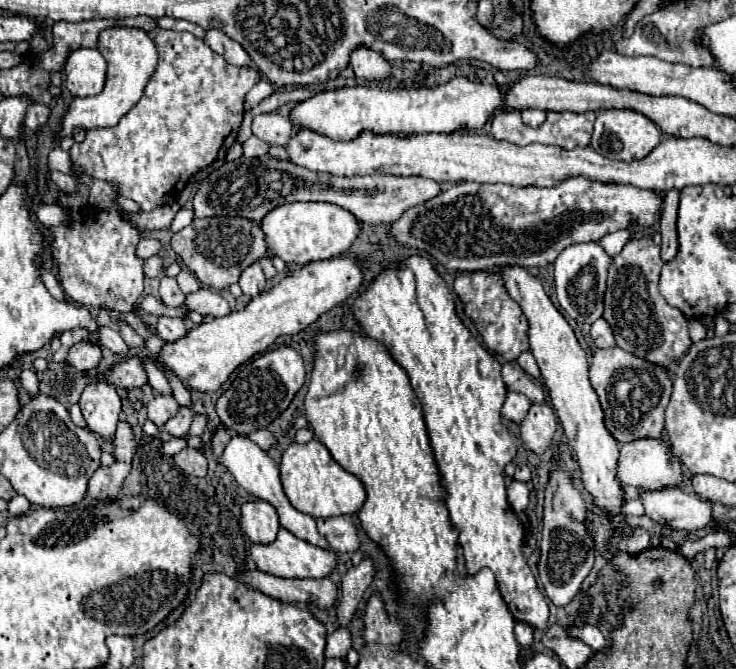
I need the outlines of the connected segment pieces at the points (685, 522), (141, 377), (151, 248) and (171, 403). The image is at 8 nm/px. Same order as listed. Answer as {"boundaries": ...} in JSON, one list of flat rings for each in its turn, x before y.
{"boundaries":[[[664,488,658,492,642,492,646,516,672,530,694,532,710,524,712,504,678,488]],[[132,356,128,360,118,362,112,370,110,370,110,382,116,388,142,388,146,384,146,372,144,372,144,362,140,360,140,356]],[[144,238,144,240,140,240,140,244,138,244,138,248,136,248,136,254,146,260,146,258,150,258,150,256,154,256,154,254,160,254,160,250,162,250,162,244,160,244,158,240,154,240,154,238]],[[156,394,152,400,148,400,146,410,148,410,148,420,152,420,158,428,162,428,176,412,178,412,178,402,174,396,162,396]]]}

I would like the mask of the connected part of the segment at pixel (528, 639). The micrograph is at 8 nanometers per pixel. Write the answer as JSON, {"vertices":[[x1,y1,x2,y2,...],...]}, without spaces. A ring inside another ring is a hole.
{"vertices":[[518,622,514,632,516,632,516,638,518,638,518,642,520,642,522,646,526,646,528,649,533,649,534,628,532,628,532,626]]}

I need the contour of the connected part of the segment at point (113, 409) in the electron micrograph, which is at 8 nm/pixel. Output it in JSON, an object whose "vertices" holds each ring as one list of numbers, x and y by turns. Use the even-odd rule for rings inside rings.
{"vertices":[[98,380,84,388,80,396,80,408,88,428,108,440,114,438,118,426,118,414,122,410,116,388]]}

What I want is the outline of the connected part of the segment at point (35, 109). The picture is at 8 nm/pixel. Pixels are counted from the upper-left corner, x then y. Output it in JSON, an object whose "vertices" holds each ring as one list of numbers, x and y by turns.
{"vertices":[[34,102,34,104,32,104,28,110,26,110,24,122,26,122,26,124,30,124,30,128,32,128,32,130,38,130,38,128,42,128,42,126,46,124,48,114,50,114,48,106]]}

